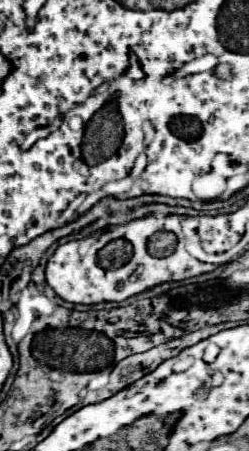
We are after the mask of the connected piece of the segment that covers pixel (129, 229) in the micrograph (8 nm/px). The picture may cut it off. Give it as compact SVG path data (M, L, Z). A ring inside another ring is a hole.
M148 216L142 220L132 220L124 226L112 226L110 230L98 232L86 240L60 244L46 264L46 282L62 300L90 306L102 302L122 302L164 282L180 282L216 270L216 264L200 262L186 252L180 220L180 216ZM156 230L168 230L178 236L176 252L170 258L154 258L146 252L146 242Z

